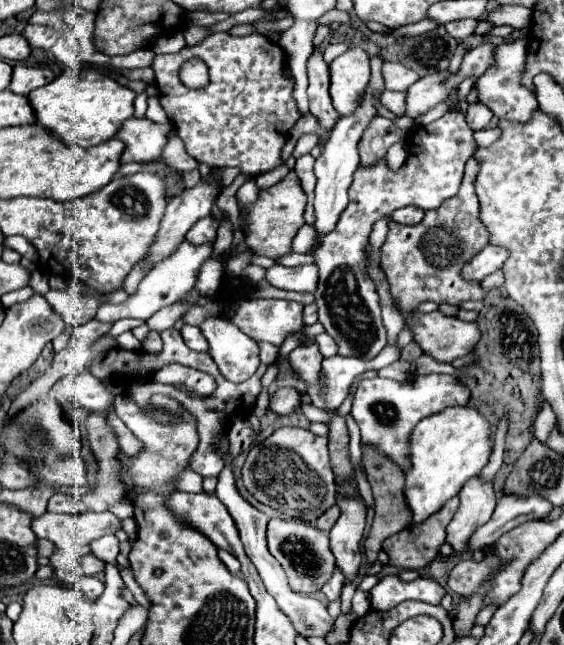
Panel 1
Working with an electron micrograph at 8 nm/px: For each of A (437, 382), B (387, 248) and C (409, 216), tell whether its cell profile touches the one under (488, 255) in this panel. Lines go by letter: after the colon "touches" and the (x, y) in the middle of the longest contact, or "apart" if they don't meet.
A: apart
B: touches (466, 262)
C: apart

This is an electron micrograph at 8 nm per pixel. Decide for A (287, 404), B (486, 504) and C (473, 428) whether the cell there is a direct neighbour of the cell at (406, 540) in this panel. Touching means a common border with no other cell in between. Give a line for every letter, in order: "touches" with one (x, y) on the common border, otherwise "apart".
A: apart
B: touches (452, 517)
C: touches (436, 511)

